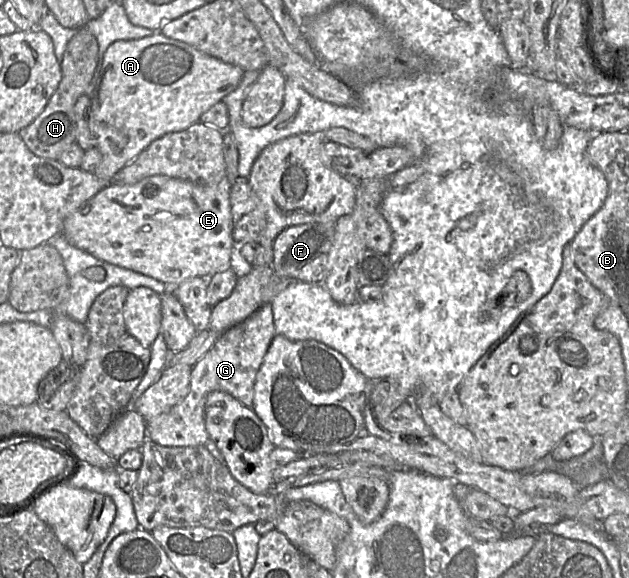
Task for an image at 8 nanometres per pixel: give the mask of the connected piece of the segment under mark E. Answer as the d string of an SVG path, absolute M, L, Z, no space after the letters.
M155 175L144 178L132 185L109 184L65 218L61 234L71 245L90 253L96 258L149 276L164 283L169 288L174 288L183 281L191 278L208 278L215 273L231 268L233 251L236 247L239 247L232 238L232 214L229 182L227 179L223 179L222 182L217 185L203 185L188 180Z

